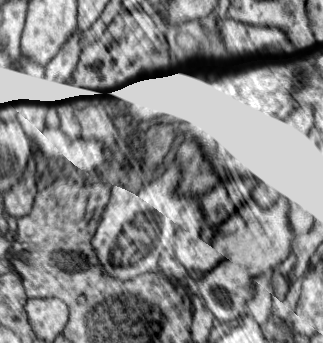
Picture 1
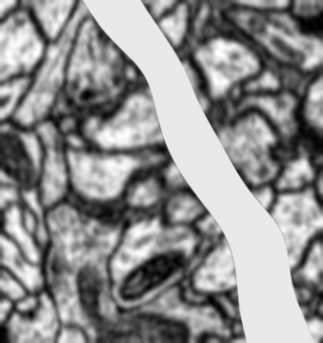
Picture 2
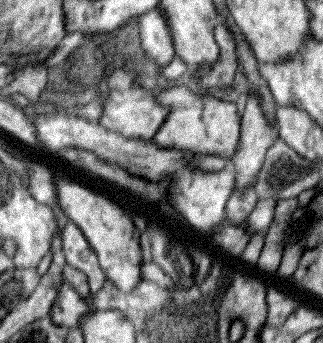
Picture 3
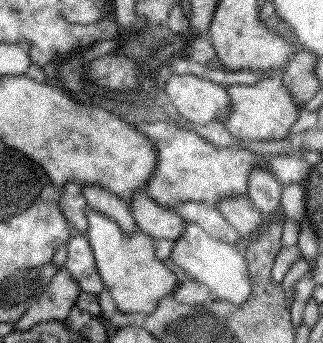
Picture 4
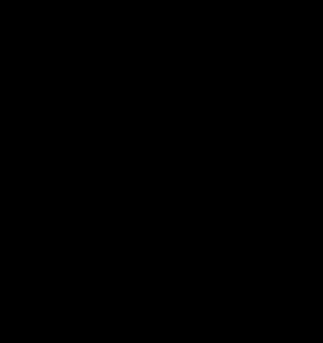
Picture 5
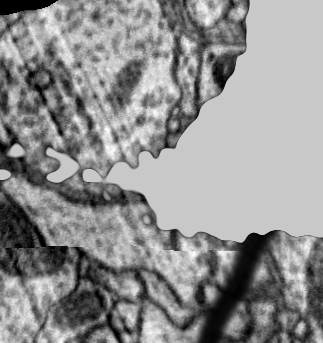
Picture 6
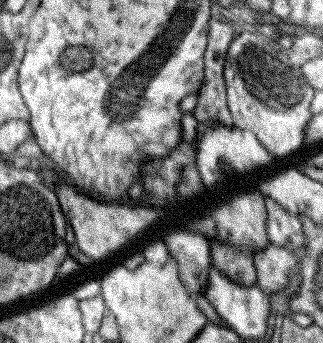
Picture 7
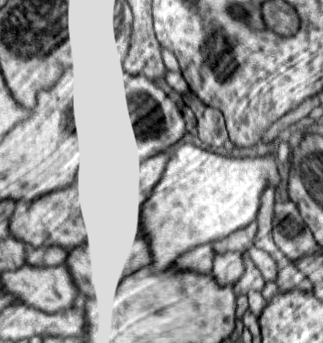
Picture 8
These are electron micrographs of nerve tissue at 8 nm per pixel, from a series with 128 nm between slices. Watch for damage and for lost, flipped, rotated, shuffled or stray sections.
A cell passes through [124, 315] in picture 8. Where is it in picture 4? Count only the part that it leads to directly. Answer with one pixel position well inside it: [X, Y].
[126, 264]

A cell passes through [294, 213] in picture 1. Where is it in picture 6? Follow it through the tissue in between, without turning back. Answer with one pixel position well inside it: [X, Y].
[127, 286]

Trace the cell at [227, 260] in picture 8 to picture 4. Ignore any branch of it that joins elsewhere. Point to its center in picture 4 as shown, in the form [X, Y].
[82, 265]

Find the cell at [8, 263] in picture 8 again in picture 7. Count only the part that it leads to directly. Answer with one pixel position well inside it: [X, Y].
[274, 268]

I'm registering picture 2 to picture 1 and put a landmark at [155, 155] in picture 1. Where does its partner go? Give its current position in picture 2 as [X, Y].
[166, 178]

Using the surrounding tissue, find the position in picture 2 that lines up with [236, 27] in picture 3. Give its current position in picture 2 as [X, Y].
[68, 26]

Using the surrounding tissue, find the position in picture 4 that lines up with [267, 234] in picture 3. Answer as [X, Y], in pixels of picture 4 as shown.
[304, 203]

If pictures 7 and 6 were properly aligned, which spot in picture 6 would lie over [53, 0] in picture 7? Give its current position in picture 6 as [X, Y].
[24, 27]

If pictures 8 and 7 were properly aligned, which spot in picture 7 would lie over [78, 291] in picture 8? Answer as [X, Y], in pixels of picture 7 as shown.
[226, 313]

